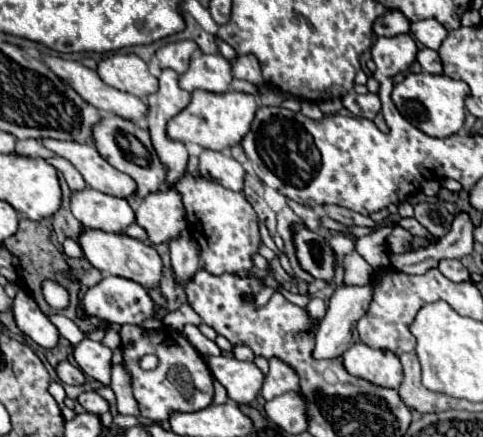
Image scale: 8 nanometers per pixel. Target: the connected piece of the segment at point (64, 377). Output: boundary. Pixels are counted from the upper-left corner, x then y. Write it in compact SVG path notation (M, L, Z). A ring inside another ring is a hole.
M65 361L59 363L57 375L59 375L59 379L61 379L63 383L67 383L67 385L83 385L83 383L85 383L83 371L77 369L77 367L73 367L71 363L65 363Z

